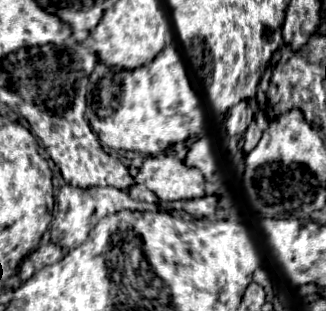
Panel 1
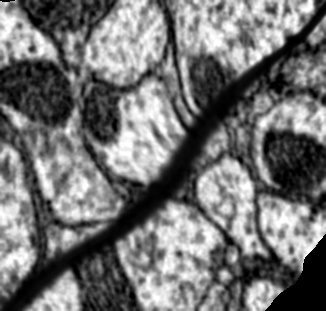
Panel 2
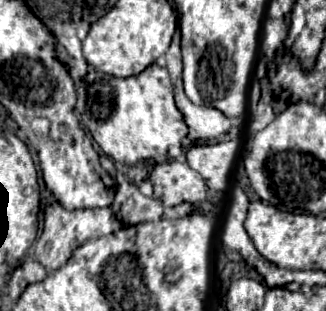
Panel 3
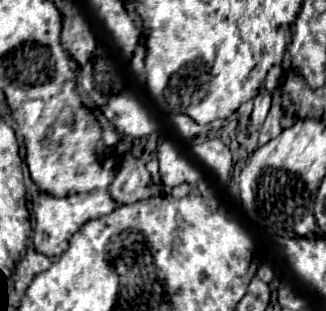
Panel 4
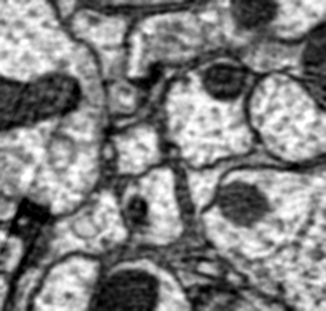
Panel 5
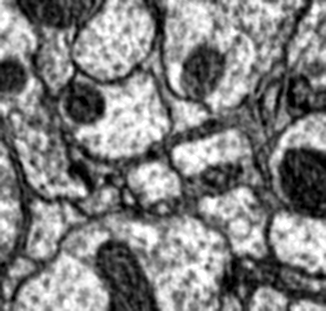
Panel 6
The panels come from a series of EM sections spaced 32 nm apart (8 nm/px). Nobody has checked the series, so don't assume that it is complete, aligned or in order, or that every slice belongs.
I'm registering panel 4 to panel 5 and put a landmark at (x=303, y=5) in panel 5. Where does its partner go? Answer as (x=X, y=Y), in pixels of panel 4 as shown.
(x=21, y=14)

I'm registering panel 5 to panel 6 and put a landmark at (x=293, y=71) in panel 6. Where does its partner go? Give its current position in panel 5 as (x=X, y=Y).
(x=232, y=293)

